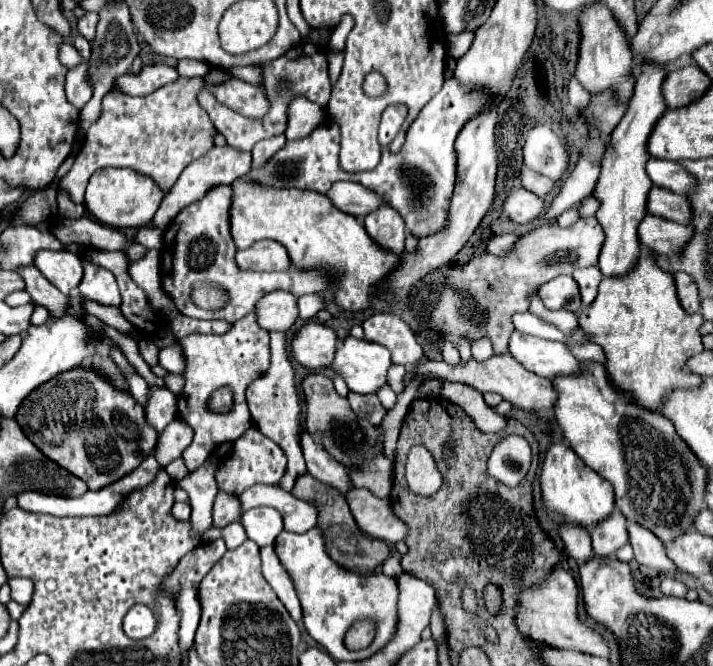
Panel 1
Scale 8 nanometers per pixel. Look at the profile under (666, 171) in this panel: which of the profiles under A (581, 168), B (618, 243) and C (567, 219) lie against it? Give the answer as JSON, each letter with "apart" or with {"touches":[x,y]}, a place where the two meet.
{"A":"apart","B":{"touches":[647,172]},"C":"apart"}

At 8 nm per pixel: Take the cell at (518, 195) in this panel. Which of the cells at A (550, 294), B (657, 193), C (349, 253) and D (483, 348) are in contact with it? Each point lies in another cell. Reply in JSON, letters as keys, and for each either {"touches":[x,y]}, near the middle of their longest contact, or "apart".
{"A":"apart","B":"apart","C":"apart","D":"apart"}

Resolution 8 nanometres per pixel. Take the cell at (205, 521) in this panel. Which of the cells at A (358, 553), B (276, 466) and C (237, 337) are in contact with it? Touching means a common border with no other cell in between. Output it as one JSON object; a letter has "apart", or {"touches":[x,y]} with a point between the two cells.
{"A":"apart","B":{"touches":[215,477]},"C":{"touches":[201,465]}}

